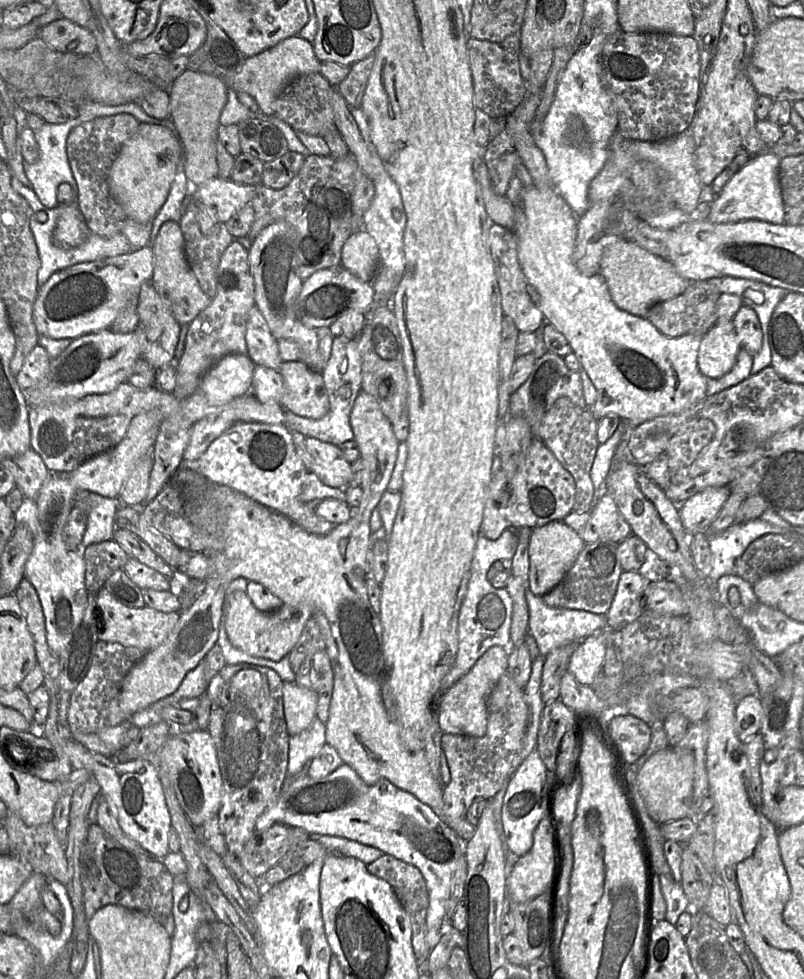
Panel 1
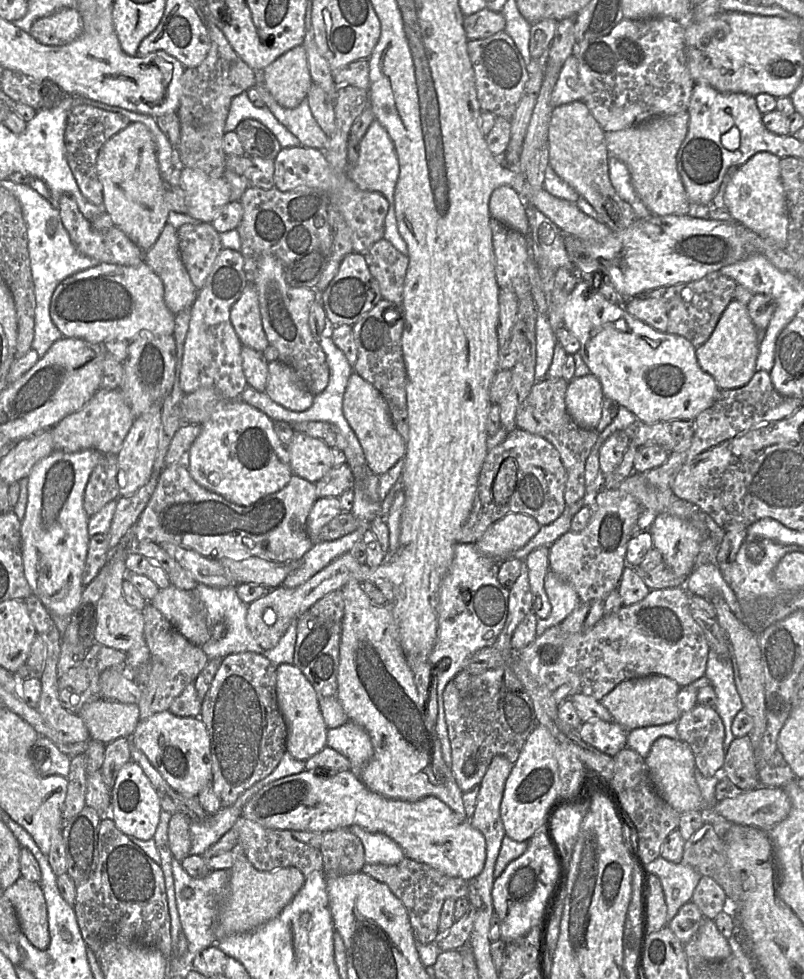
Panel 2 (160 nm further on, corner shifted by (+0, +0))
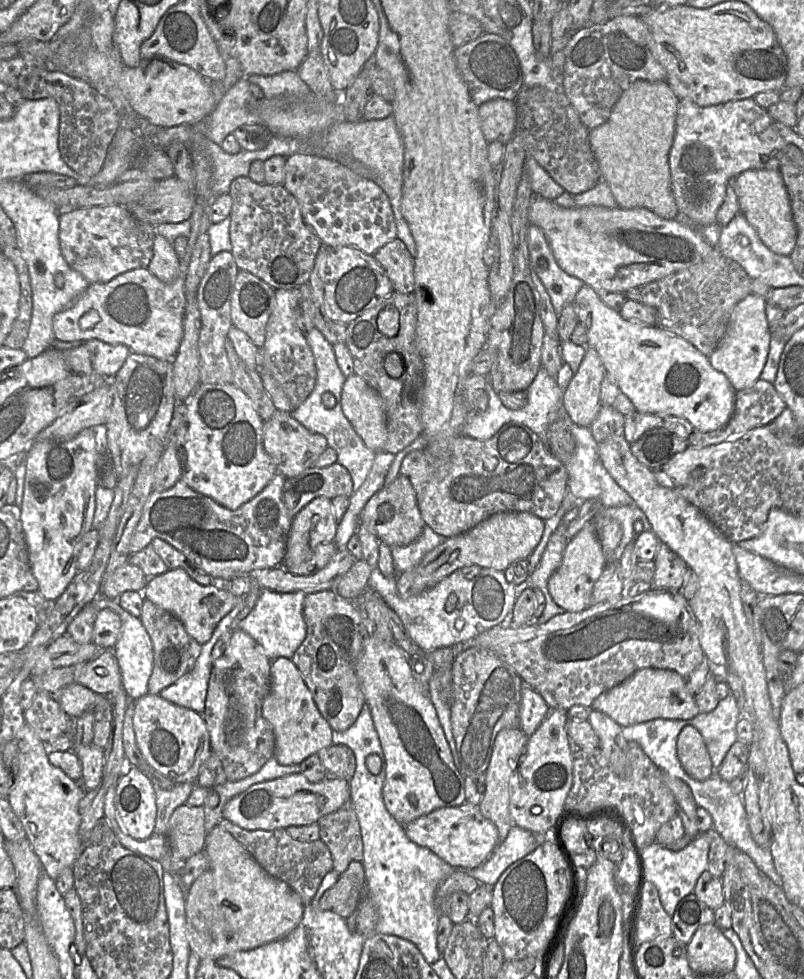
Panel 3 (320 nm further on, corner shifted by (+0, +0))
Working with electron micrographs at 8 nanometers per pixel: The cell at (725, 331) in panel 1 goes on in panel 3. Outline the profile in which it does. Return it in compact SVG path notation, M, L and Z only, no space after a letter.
M750 294L733 308L726 333L708 357L712 367L723 373L736 391L747 389L760 378L767 361L771 332L766 318L764 296Z

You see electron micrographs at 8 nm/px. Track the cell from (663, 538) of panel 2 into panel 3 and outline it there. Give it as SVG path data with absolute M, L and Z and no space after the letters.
M660 543L654 562L653 589L682 590L689 573L684 560L666 544Z

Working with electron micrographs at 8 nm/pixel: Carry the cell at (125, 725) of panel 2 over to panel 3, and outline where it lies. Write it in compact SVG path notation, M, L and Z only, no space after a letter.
M74 682L62 689L57 702L70 717L78 718L86 711L94 711L104 698L111 698L111 696L93 692Z

